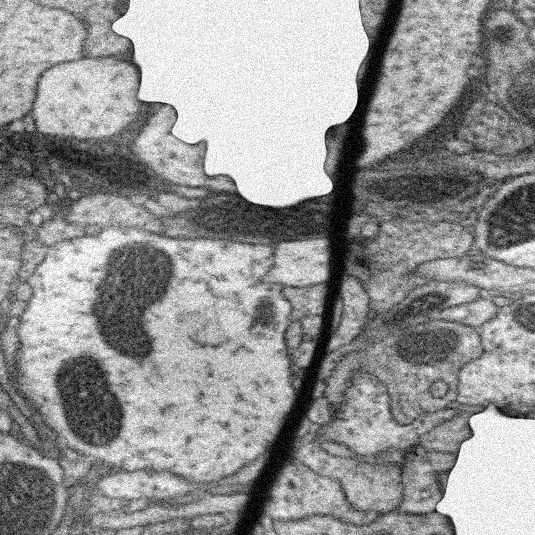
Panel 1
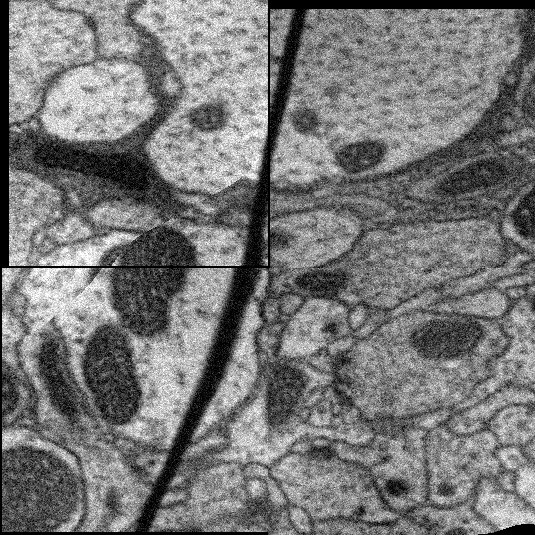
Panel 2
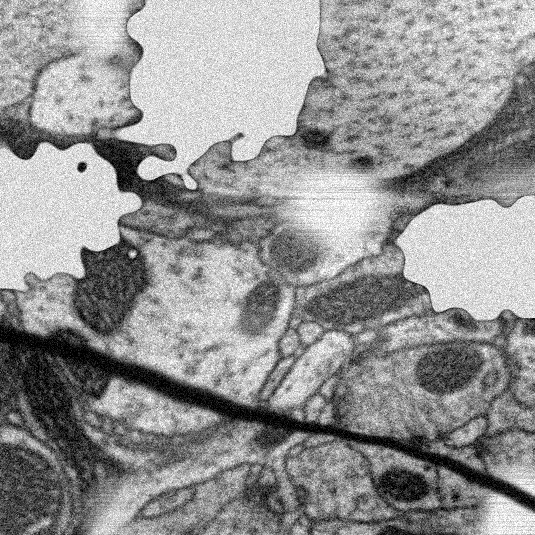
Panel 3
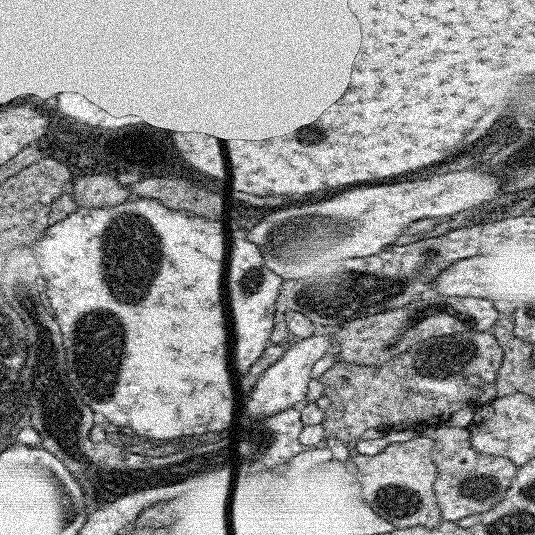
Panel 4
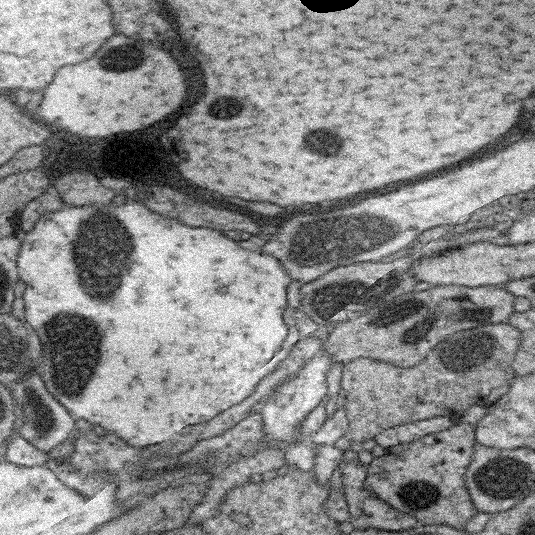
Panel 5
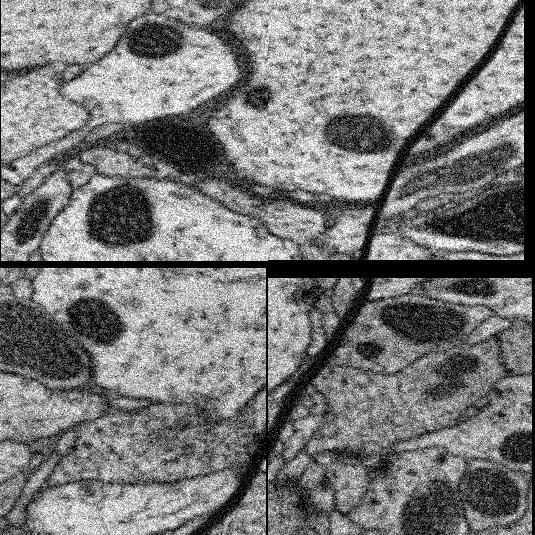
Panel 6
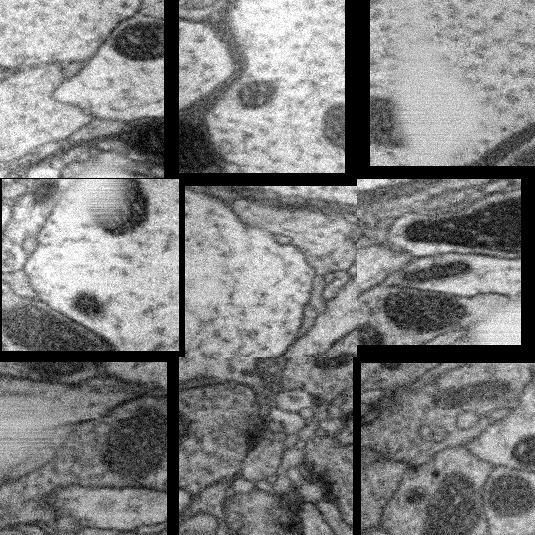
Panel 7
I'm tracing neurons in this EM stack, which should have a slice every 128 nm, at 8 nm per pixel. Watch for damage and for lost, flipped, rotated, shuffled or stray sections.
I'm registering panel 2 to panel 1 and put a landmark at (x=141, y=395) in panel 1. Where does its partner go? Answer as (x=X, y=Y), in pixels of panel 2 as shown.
(x=162, y=386)

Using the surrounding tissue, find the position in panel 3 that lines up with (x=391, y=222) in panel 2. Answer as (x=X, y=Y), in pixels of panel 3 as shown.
(x=392, y=227)

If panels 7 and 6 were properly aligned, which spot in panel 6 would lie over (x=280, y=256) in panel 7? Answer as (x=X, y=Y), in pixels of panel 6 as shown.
(x=269, y=246)

